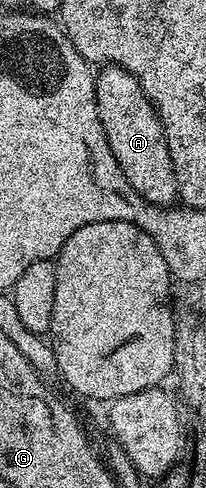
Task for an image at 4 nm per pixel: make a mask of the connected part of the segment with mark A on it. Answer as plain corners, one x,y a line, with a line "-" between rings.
101,67
96,76
96,105
108,145
114,150
114,156
126,174
126,182
130,182
130,186
134,186
136,193
148,204
175,205
178,185
172,155
164,137
164,124
134,74
125,68

